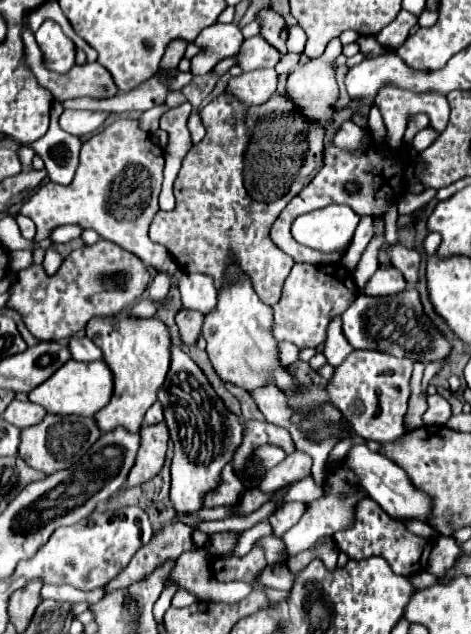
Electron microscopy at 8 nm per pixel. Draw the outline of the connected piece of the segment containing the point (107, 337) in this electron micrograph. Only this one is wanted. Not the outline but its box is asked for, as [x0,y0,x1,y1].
[86,314,170,432]

